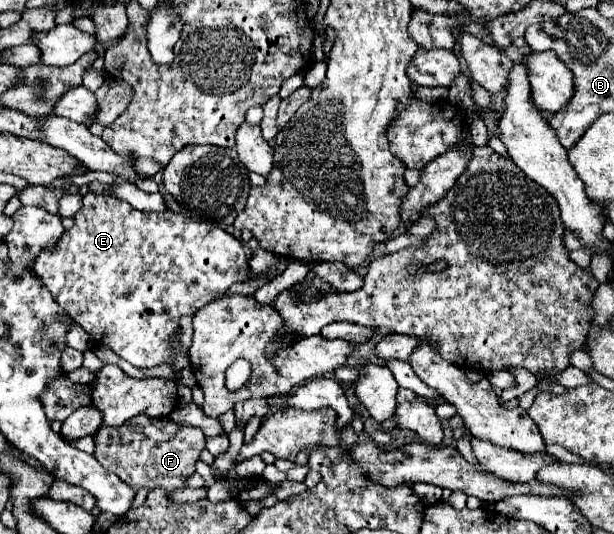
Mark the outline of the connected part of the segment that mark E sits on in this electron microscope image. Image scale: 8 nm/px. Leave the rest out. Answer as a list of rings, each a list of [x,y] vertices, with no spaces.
[[[87,193],[83,197],[83,207],[75,213],[73,221],[75,221],[75,225],[71,229],[65,229],[63,235],[59,237],[59,241],[53,247],[47,247],[47,249],[43,249],[39,253],[39,257],[35,259],[35,273],[41,277],[41,281],[51,291],[55,301],[69,313],[69,317],[73,321],[77,321],[89,333],[93,345],[109,347],[121,359],[129,361],[135,367],[157,367],[161,363],[171,363],[173,357],[175,357],[175,349],[173,349],[171,341],[173,341],[173,333],[179,329],[179,319],[185,317],[185,315],[193,317],[203,305],[207,305],[209,301],[225,295],[231,285],[241,283],[241,281],[249,281],[249,277],[251,277],[251,267],[249,267],[247,253],[245,253],[245,249],[243,249],[243,245],[241,245],[241,241],[237,237],[233,237],[231,233],[227,233],[227,231],[223,231],[219,227],[213,227],[209,223],[199,223],[193,217],[187,217],[187,215],[181,215],[181,213],[173,213],[173,211],[145,213],[145,211],[133,209],[127,201],[117,199],[113,195]]]

